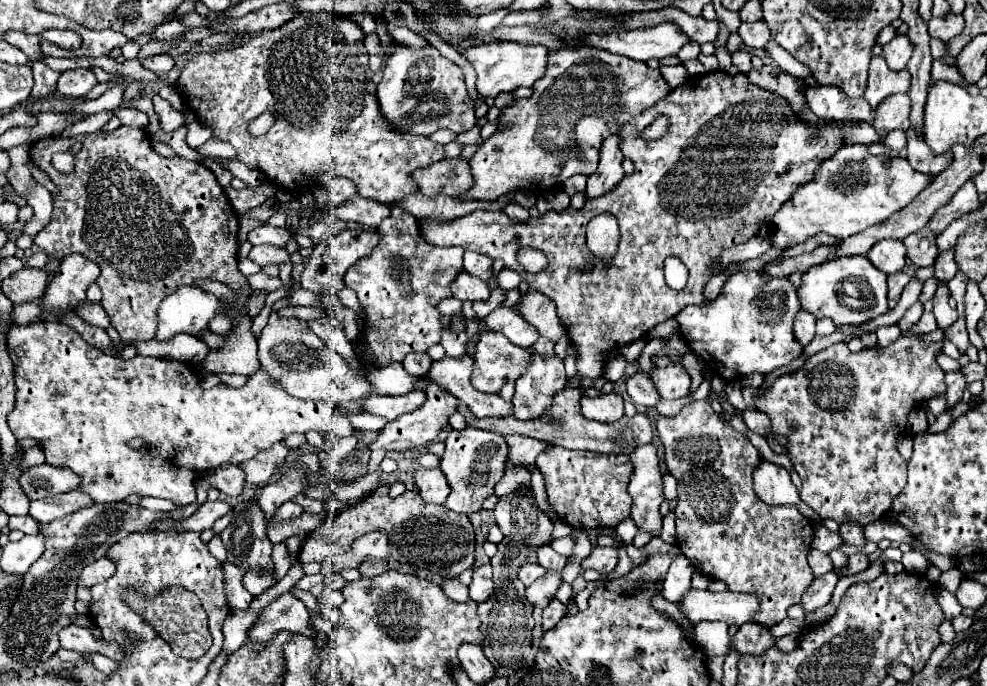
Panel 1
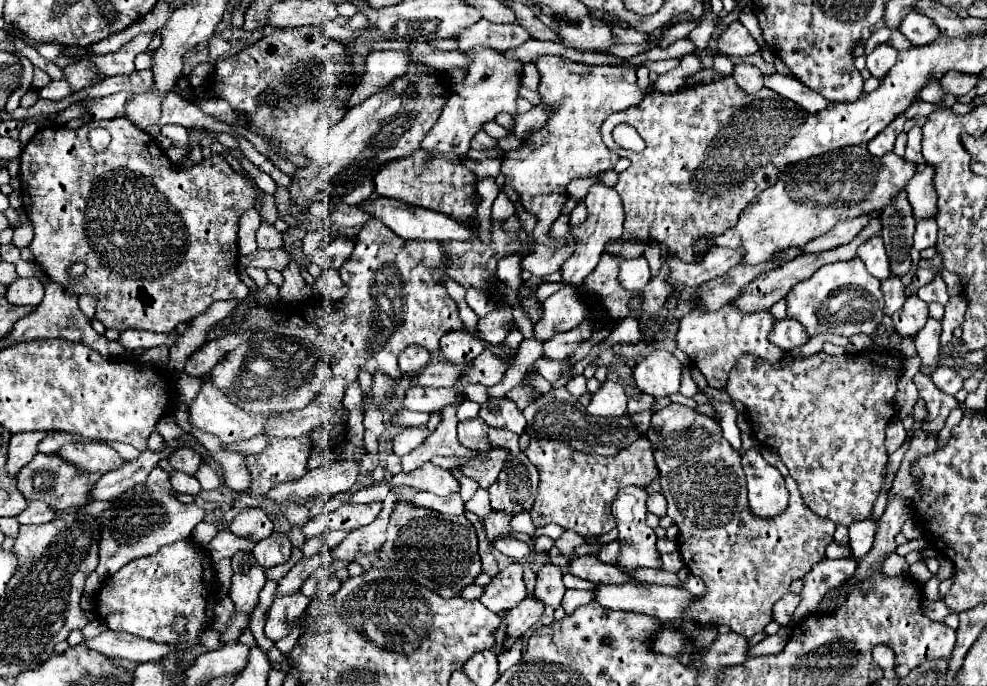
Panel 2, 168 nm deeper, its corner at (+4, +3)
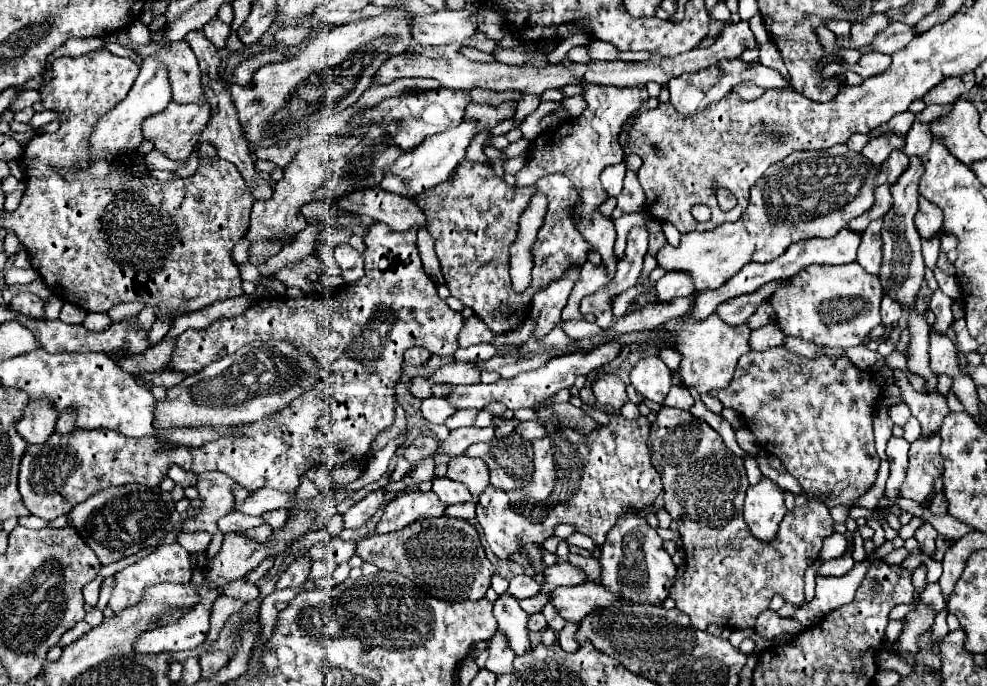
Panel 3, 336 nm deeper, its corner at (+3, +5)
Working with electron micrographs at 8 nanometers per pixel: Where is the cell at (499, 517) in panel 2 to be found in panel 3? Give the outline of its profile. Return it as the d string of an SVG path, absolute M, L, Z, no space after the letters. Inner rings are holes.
M613 414L609 424L593 430L591 438L583 438L577 430L561 428L549 432L545 438L533 442L535 450L535 470L531 484L521 490L497 490L487 486L485 492L477 500L477 522L485 532L485 540L495 552L497 558L507 560L511 554L521 550L527 542L543 544L547 538L553 536L557 524L573 524L581 534L587 534L595 540L595 544L603 544L607 532L617 524L617 518L629 510L645 510L655 502L655 498L663 492L663 484L659 472L651 464L651 454L647 448L649 438L649 422L647 418L639 416L635 420L627 420L621 414Z

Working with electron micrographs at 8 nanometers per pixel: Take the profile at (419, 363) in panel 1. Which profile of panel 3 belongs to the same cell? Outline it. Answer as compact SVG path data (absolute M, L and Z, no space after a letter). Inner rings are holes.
M409 348L407 352L405 352L405 362L409 362L409 364L415 364L415 366L421 366L423 362L427 362L429 360L429 352L427 350L421 350L421 348Z

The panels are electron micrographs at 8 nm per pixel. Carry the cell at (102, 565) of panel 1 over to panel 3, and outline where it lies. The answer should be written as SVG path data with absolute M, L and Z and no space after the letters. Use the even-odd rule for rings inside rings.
M123 484L101 490L101 494L93 494L93 498L77 504L69 512L67 524L73 526L81 538L85 538L85 544L91 546L99 562L105 566L131 556L145 546L155 546L165 534L181 526L181 516L175 510L169 492L141 484Z

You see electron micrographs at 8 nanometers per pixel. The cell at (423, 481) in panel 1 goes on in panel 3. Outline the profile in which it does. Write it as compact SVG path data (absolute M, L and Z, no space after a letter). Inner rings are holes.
M433 478L433 492L445 504L463 504L473 500L469 490L461 482L453 482L449 478Z

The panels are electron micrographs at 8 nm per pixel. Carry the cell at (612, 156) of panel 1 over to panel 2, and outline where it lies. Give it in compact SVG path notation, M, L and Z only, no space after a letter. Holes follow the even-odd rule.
M600 174L594 176L594 184L590 186L584 202L586 202L586 208L588 208L588 220L578 228L570 228L570 232L574 234L578 244L576 244L574 254L562 264L562 280L566 280L572 286L578 286L596 268L596 264L600 260L600 254L604 250L604 244L620 238L622 222L624 222L624 208L622 208L620 196L612 186L606 186L604 182L600 182Z

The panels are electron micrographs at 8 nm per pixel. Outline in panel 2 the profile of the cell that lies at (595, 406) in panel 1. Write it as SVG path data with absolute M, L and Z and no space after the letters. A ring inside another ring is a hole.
M606 380L596 394L592 394L592 400L588 404L588 414L592 416L624 416L626 414L626 390L618 382Z

